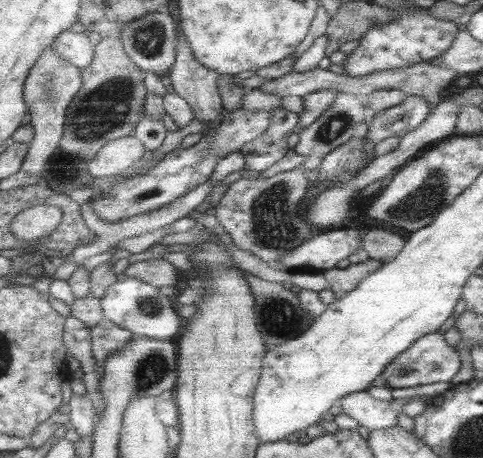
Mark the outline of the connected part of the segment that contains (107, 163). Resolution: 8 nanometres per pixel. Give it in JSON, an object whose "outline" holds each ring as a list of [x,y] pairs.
{"outline":[[[128,135],[110,140],[87,162],[88,172],[95,179],[114,177],[138,163],[145,153],[144,145],[135,137]]]}

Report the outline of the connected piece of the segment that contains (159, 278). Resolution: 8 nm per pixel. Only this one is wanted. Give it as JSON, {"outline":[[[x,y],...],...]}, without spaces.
{"outline":[[[152,259],[130,264],[122,274],[126,277],[134,277],[146,281],[146,284],[161,286],[172,286],[178,278],[178,269],[163,259]]]}

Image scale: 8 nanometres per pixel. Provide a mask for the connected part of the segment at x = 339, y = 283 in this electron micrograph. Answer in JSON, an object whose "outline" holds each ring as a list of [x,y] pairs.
{"outline":[[[366,260],[360,264],[342,264],[334,269],[324,271],[324,276],[329,282],[329,289],[337,298],[354,290],[361,280],[364,280],[371,272],[375,272],[382,266],[383,262],[378,260]]]}

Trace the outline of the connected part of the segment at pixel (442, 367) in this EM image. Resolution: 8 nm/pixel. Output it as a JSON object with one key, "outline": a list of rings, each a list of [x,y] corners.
{"outline":[[[438,331],[426,334],[413,342],[404,352],[401,352],[386,368],[381,376],[388,382],[388,388],[412,388],[434,382],[451,382],[460,370],[460,356],[456,347],[452,347],[444,340],[444,335]]]}

